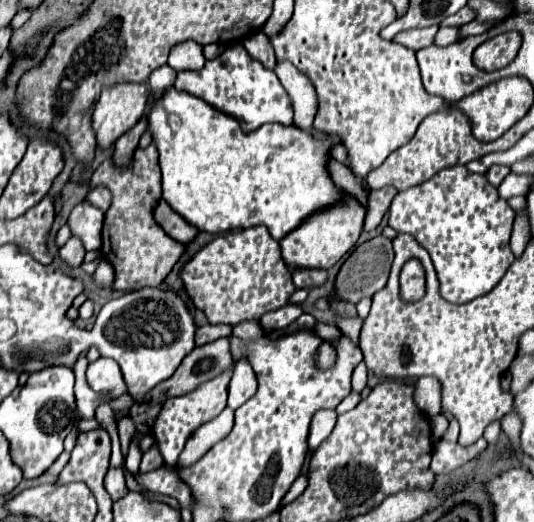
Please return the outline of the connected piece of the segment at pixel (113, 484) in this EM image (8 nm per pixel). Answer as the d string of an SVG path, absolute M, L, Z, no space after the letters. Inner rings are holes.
M110 468L104 478L104 487L113 501L123 497L128 488L121 468Z

